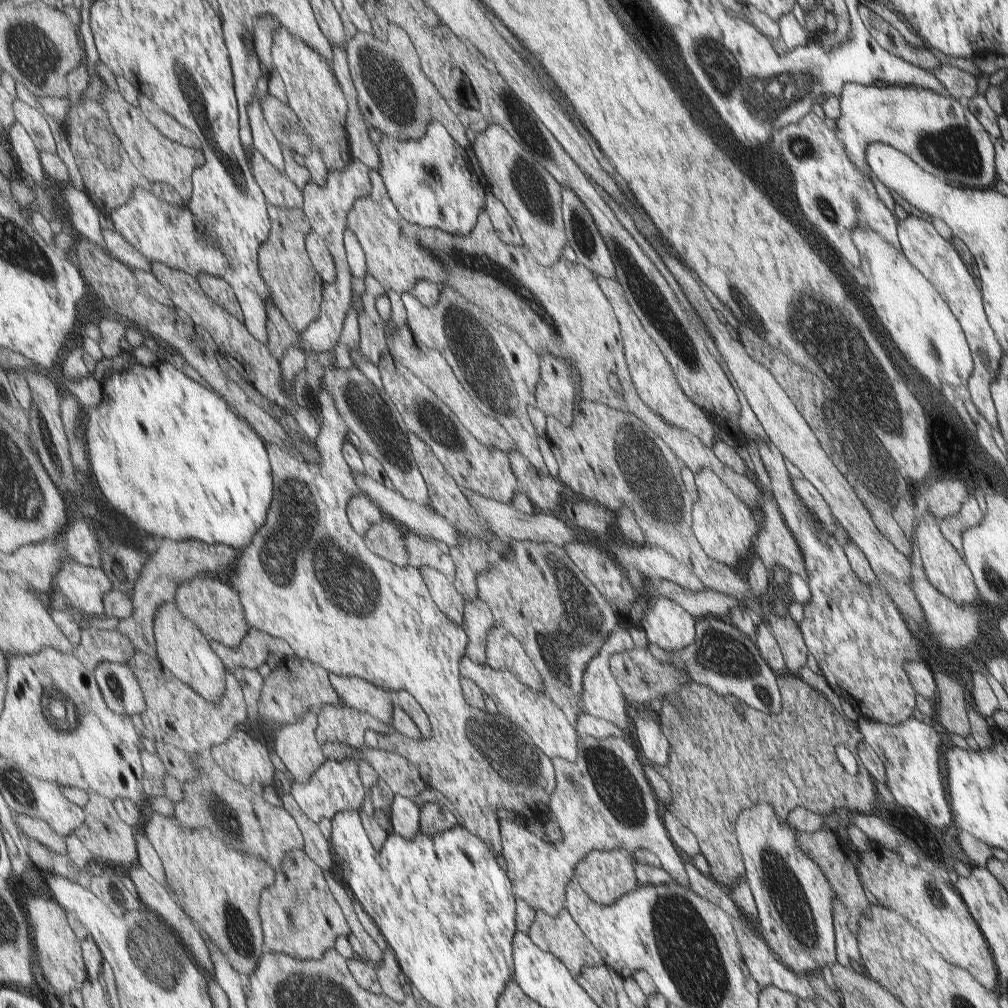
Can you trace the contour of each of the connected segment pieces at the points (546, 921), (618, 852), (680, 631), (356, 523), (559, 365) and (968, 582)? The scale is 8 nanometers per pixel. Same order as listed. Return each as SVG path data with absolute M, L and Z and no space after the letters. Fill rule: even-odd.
M565 908L563 913L557 917L537 911L536 920L533 922L531 930L529 930L529 936L541 950L555 954L575 978L581 976L583 966L601 966L601 964L604 964L589 940L581 933L579 924L573 919L568 908Z
M621 848L609 851L593 850L581 858L581 862L575 868L574 876L577 876L581 890L587 894L587 898L591 902L598 905L612 905L621 897L632 893L639 885L633 866L635 866L633 854L629 854Z
M650 597L645 606L641 629L648 643L665 651L679 652L693 642L695 621L681 606L664 597Z
M362 492L350 504L347 504L347 518L353 530L361 537L371 530L373 524L382 522L386 516L383 510Z
M553 353L540 356L541 376L536 388L537 408L564 426L576 422L576 405L582 398L582 378L578 366Z
M924 510L923 523L915 528L915 538L919 550L922 567L924 568L922 576L929 581L939 594L946 596L954 605L960 607L973 607L981 598L976 589L974 578L969 567L965 564L957 551L942 537L938 529L937 522L929 513Z

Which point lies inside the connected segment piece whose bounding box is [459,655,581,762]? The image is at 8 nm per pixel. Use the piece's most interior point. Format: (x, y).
(536, 713)

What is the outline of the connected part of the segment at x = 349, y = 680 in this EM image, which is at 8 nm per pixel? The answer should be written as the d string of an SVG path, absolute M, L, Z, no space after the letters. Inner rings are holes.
M331 673L331 681L346 706L367 712L385 724L393 724L395 694L373 682L357 676L338 676Z

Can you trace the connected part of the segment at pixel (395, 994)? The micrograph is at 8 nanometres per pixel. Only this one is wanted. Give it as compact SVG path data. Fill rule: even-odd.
M389 946L384 951L383 963L377 966L377 978L383 988L383 995L393 998L394 1002L403 1004L405 1002L405 992L401 984L401 971L398 959L392 947Z

